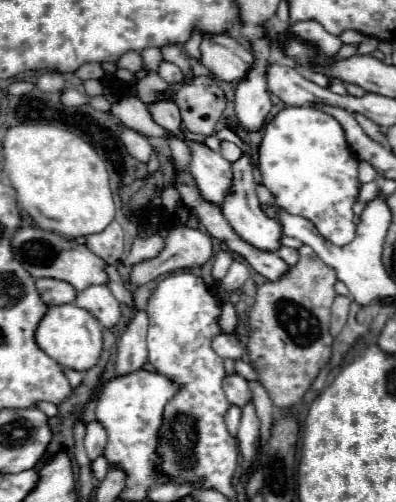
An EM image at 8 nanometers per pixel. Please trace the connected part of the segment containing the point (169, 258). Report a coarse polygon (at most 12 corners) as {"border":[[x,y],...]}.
{"border":[[173,227],[159,257],[133,265],[125,287],[177,269],[213,255],[209,235]]}

